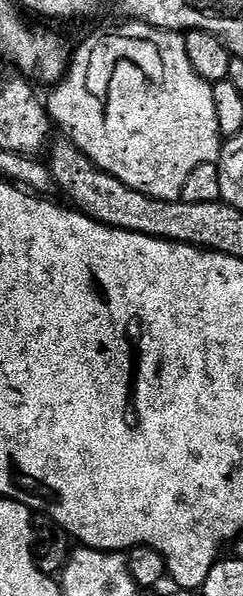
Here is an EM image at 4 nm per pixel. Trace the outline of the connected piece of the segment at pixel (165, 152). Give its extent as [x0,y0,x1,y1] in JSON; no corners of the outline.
[47,23,223,201]

